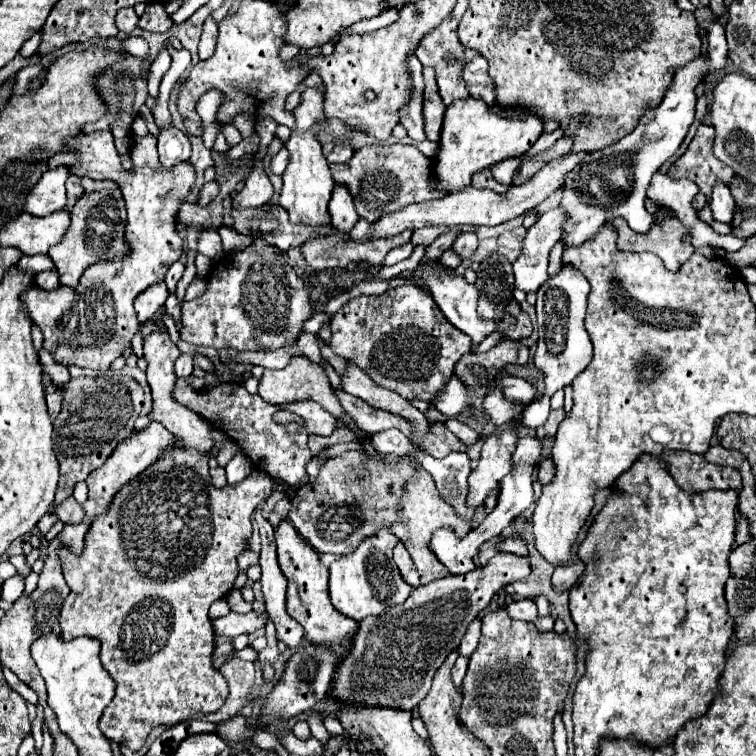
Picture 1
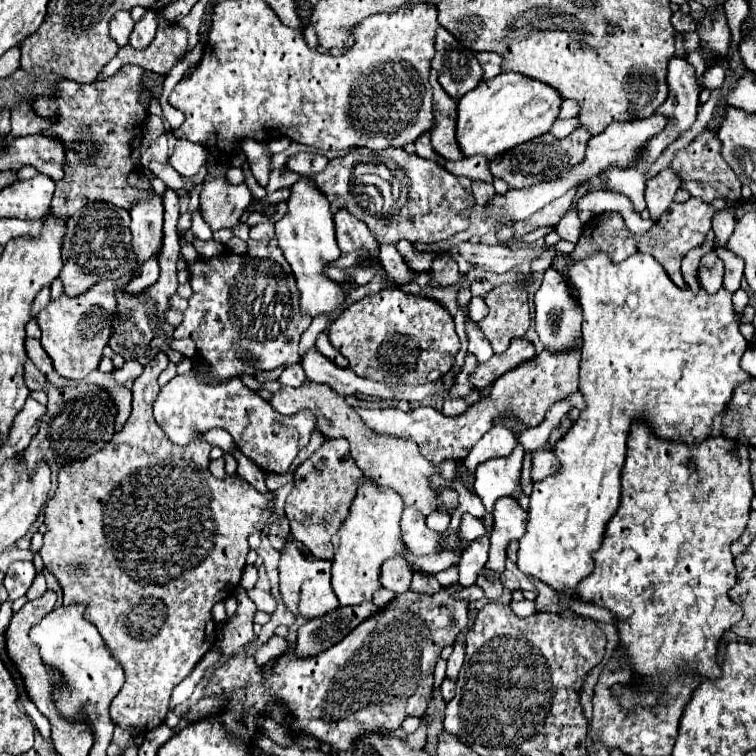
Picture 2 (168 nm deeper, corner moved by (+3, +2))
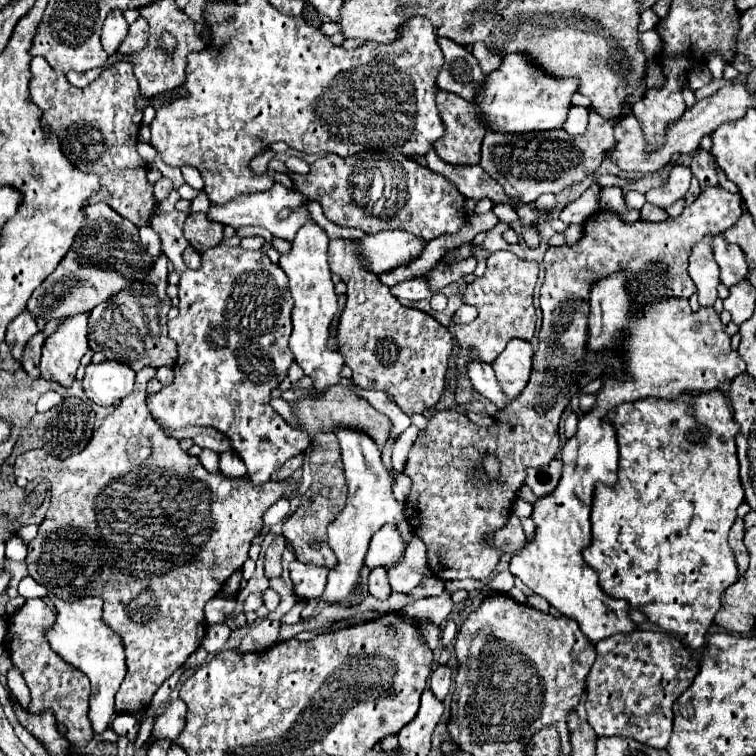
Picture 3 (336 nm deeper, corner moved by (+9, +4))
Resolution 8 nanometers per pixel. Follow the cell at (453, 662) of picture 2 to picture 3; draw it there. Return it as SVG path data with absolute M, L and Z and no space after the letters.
M437 666L429 678L429 688L439 700L445 700L451 688L451 668L449 666Z

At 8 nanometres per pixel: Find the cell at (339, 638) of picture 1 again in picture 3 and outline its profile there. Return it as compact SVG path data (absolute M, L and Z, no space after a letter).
M299 560L289 564L291 570L291 582L293 582L293 592L301 600L313 600L323 594L325 582L327 582L327 568L325 566L307 566Z

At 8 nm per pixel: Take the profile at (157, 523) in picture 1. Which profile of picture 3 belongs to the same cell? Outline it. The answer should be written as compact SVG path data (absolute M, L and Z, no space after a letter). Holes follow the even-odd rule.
M143 368L137 372L137 382L135 382L135 388L129 396L125 396L121 400L121 404L117 406L117 410L105 418L105 422L95 430L95 436L91 438L91 442L85 446L85 450L81 450L79 454L67 458L67 460L59 460L59 458L53 458L49 456L47 452L43 450L29 450L21 456L17 456L15 464L13 466L14 476L18 486L25 487L28 483L35 478L45 478L49 480L51 484L51 504L49 504L49 510L45 514L45 520L43 524L39 526L39 534L37 538L33 538L29 542L29 554L27 554L27 566L29 566L29 574L39 582L43 584L45 588L49 588L53 594L57 596L67 596L67 598L77 598L77 596L101 596L105 598L105 608L103 608L103 620L107 626L111 626L115 632L119 632L121 640L123 640L123 648L125 648L125 656L127 656L127 674L125 674L125 680L115 696L115 712L117 714L139 714L139 712L145 712L145 708L149 708L151 704L151 698L153 694L157 692L157 688L181 666L185 664L185 660L201 646L201 640L205 638L207 634L207 622L205 622L205 614L203 614L203 606L215 598L225 580L239 568L243 566L243 562L247 560L247 552L249 552L249 546L251 546L251 540L261 532L263 528L263 522L261 522L261 516L263 512L273 506L283 494L287 496L293 496L299 482L297 484L281 484L281 482L273 482L269 480L267 484L261 484L261 486L255 486L251 484L251 480L245 480L245 478L227 478L223 474L209 474L201 464L199 464L199 458L197 456L191 456L189 452L181 450L179 442L175 438L169 438L165 436L165 432L159 428L159 424L153 420L151 412L147 412L147 404L145 404L145 388L147 388L147 382L155 376L155 368ZM49 580L75 580L71 582L69 586L55 586L51 584Z

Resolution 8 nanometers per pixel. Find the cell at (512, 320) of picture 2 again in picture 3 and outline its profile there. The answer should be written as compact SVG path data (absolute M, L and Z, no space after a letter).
M495 252L487 258L487 270L481 278L475 278L465 290L465 304L473 304L479 310L475 322L455 326L455 338L461 346L459 352L459 370L457 370L457 392L455 402L467 404L473 400L471 382L465 368L465 352L467 348L475 350L477 356L485 362L493 362L507 346L509 340L521 338L531 340L535 332L535 308L533 308L533 288L539 276L537 262L527 262L515 258L511 252Z

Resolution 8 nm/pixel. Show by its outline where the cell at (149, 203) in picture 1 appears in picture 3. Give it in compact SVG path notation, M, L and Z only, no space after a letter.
M89 312L67 316L57 330L45 340L41 356L41 376L55 380L63 386L71 386L81 364L81 358L89 350L87 328Z

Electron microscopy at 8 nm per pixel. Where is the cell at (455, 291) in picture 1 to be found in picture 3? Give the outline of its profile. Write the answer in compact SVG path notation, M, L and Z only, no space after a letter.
M467 358L467 372L469 372L469 380L473 384L473 388L483 394L485 398L489 398L497 408L503 408L507 404L507 396L501 392L493 368L491 364L479 360L479 358Z

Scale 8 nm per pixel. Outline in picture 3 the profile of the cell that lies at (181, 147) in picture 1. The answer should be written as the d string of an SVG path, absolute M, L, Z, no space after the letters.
M161 254L141 286L129 284L125 290L97 304L89 316L89 346L107 358L123 362L139 372L145 366L173 366L177 360L177 342L167 334L167 312L171 298L167 296L167 256Z

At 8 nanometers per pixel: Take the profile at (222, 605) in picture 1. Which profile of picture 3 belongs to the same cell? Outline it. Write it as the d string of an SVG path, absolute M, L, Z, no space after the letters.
M215 596L205 604L205 616L209 624L219 624L233 612L235 612L235 600L225 600L221 596Z

